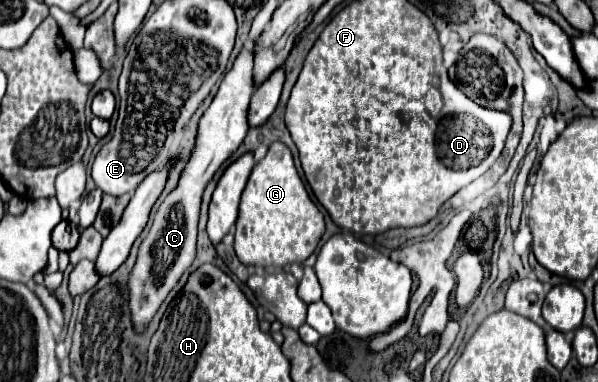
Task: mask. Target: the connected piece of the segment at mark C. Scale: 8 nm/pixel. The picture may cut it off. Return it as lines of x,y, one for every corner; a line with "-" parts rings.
253,44
249,48
243,48
239,56
233,62
233,68
225,74
211,106
203,114
199,122
199,134
197,144
193,150
193,156
189,164
185,166
179,186
165,198
165,202
159,206
153,226
143,240
137,256
137,264
129,278
129,310
133,316
135,328
143,330
169,290
179,282
181,274
191,266
195,260
195,242
197,242
197,220
199,220
199,206
201,206
201,194
205,190
205,184
213,178
217,168
239,148
247,134
247,112
249,102
255,92
253,84

